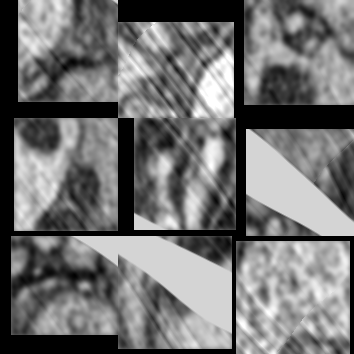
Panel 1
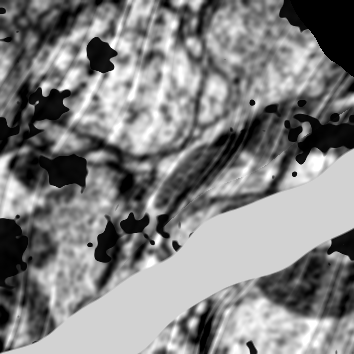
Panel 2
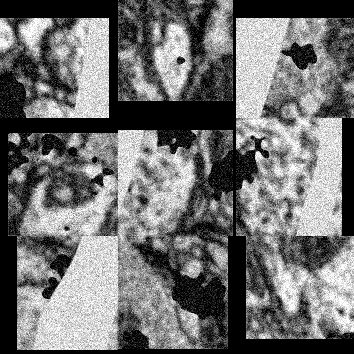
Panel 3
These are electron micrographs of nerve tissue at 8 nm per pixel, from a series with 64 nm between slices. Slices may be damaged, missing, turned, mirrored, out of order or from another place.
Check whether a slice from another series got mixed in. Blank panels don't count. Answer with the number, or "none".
none

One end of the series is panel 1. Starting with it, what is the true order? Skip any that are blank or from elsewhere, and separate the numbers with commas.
1, 3, 2

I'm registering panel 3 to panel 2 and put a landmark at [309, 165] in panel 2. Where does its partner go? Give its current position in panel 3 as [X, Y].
[171, 51]

